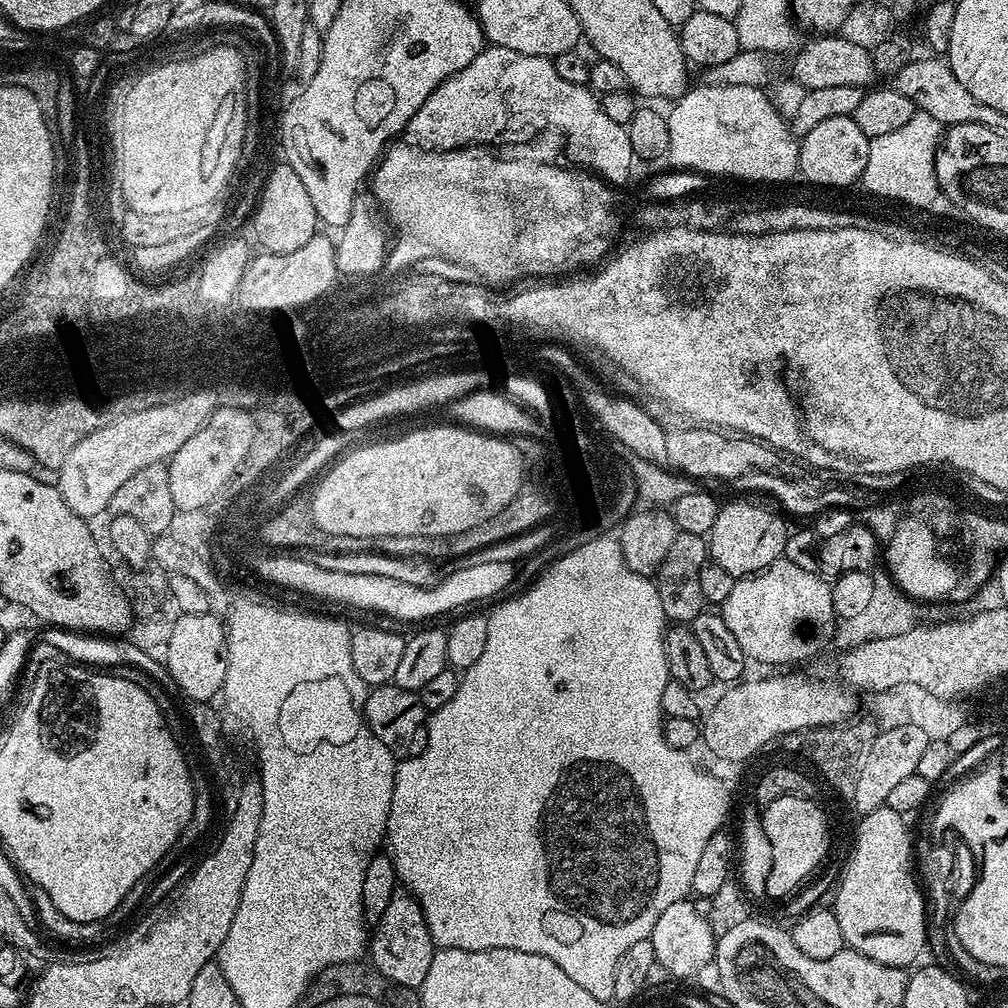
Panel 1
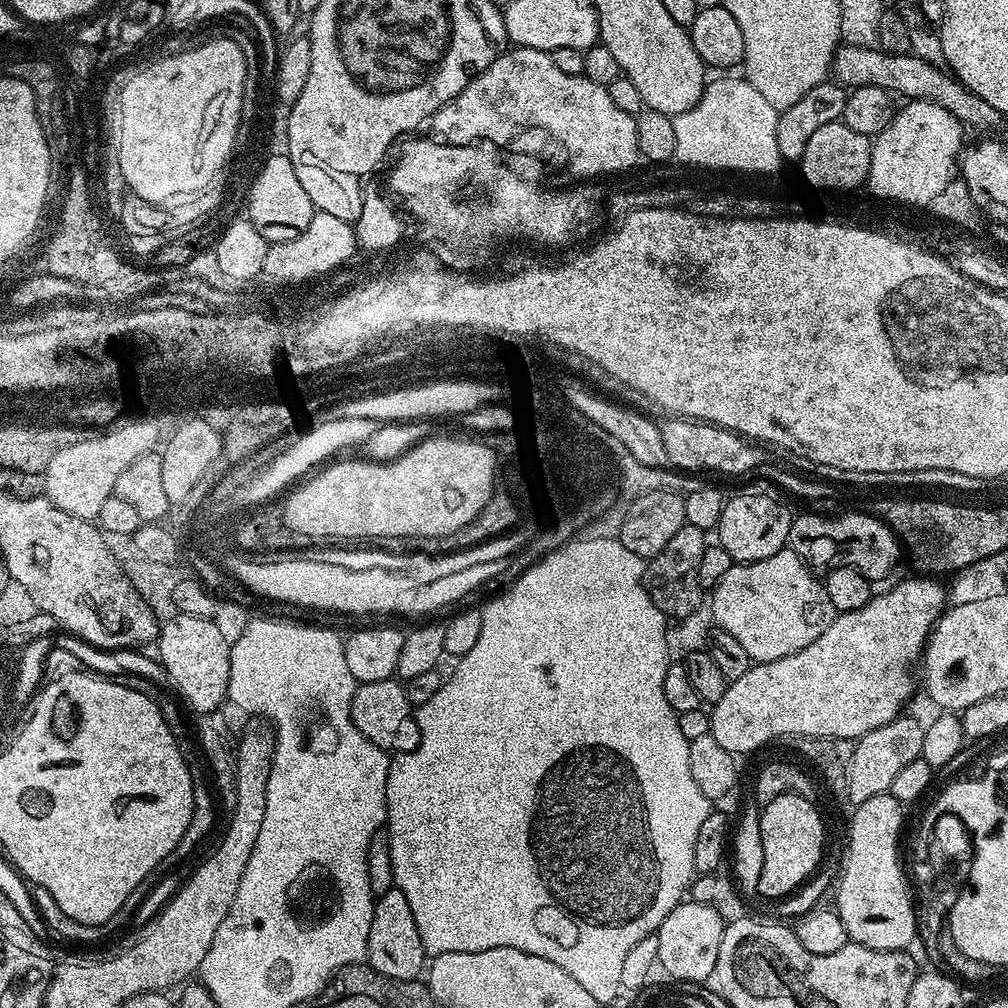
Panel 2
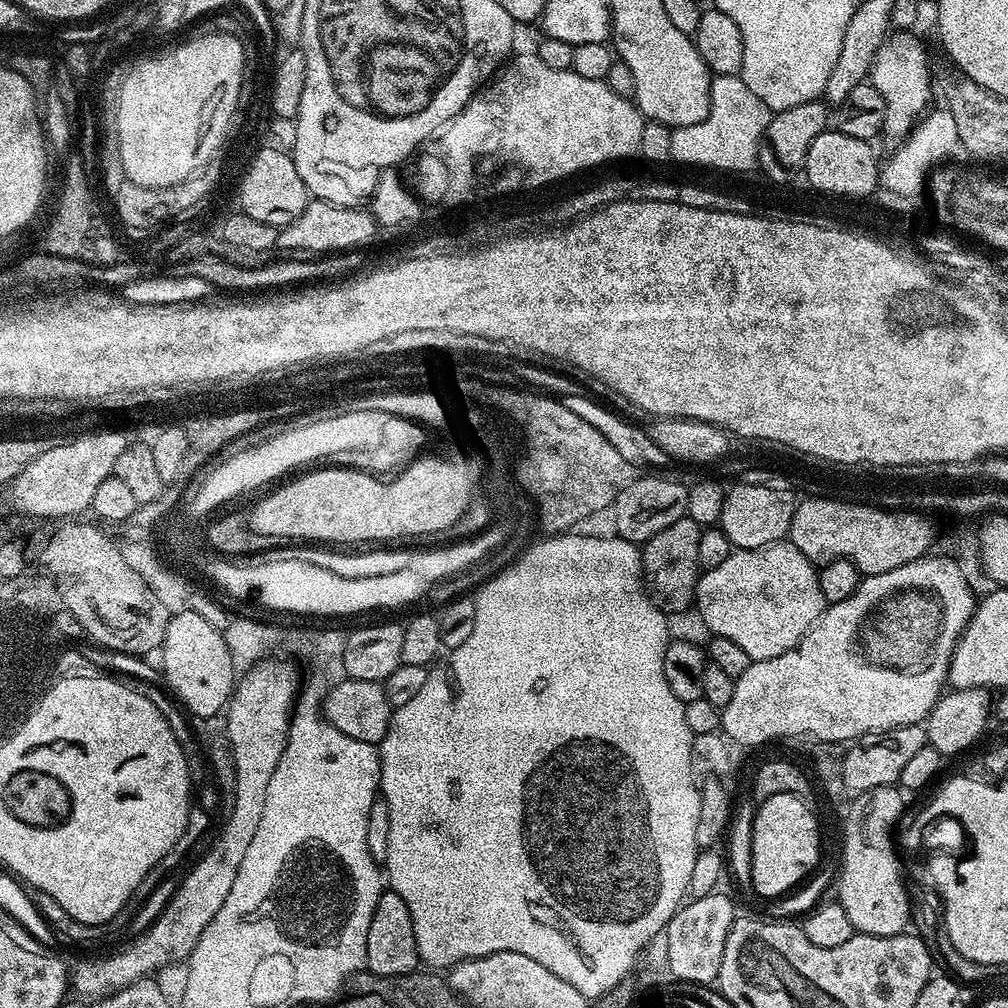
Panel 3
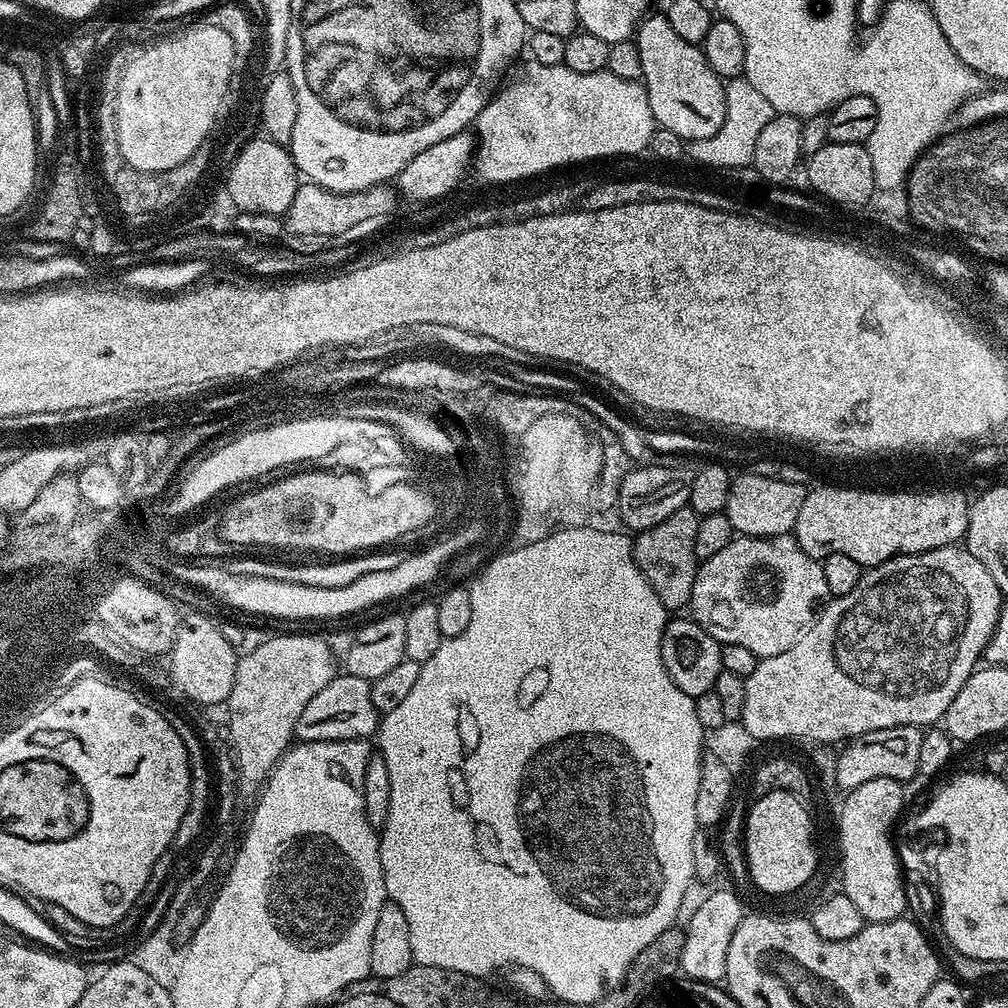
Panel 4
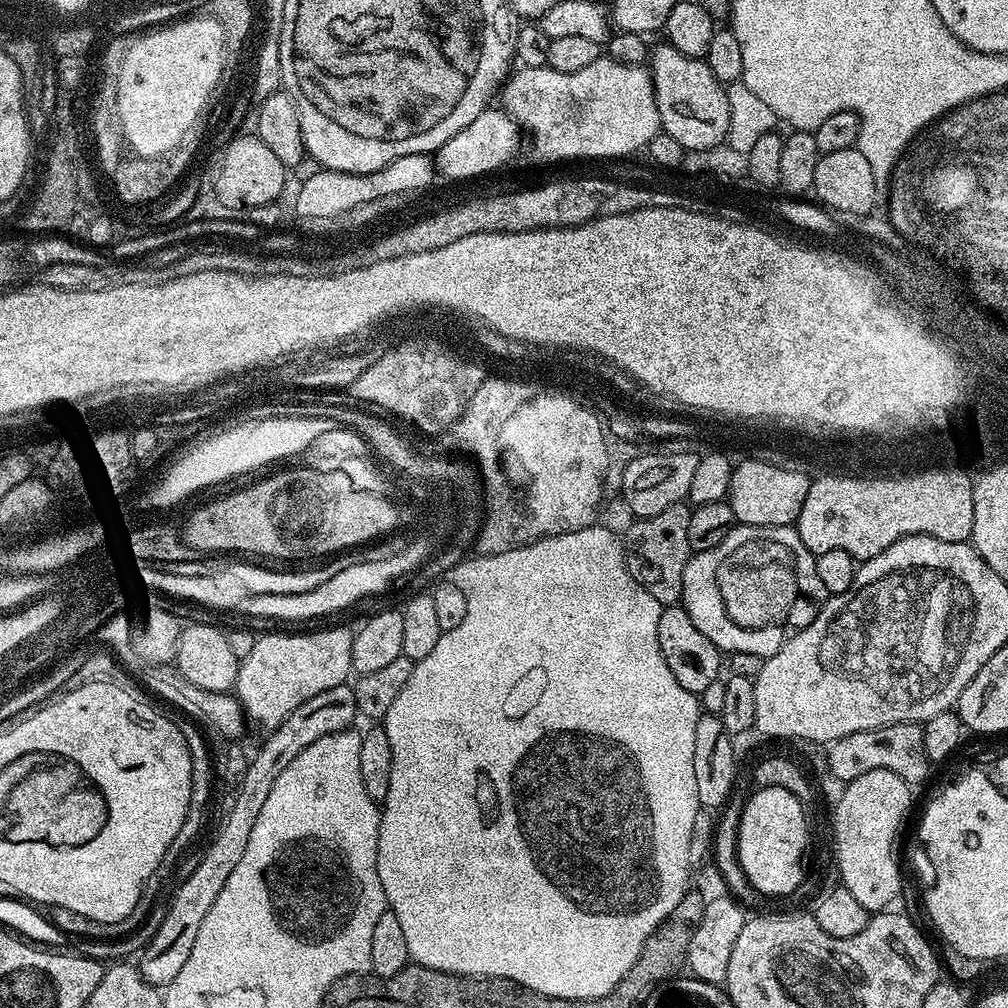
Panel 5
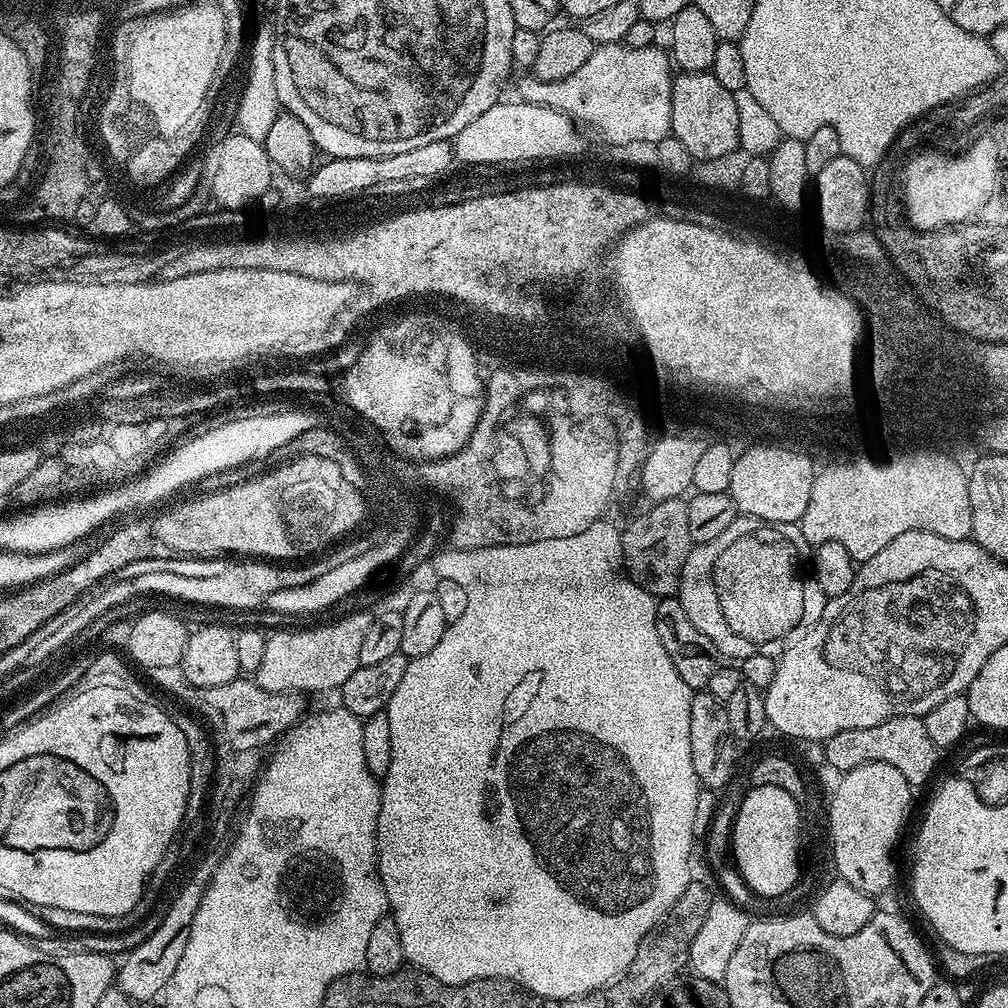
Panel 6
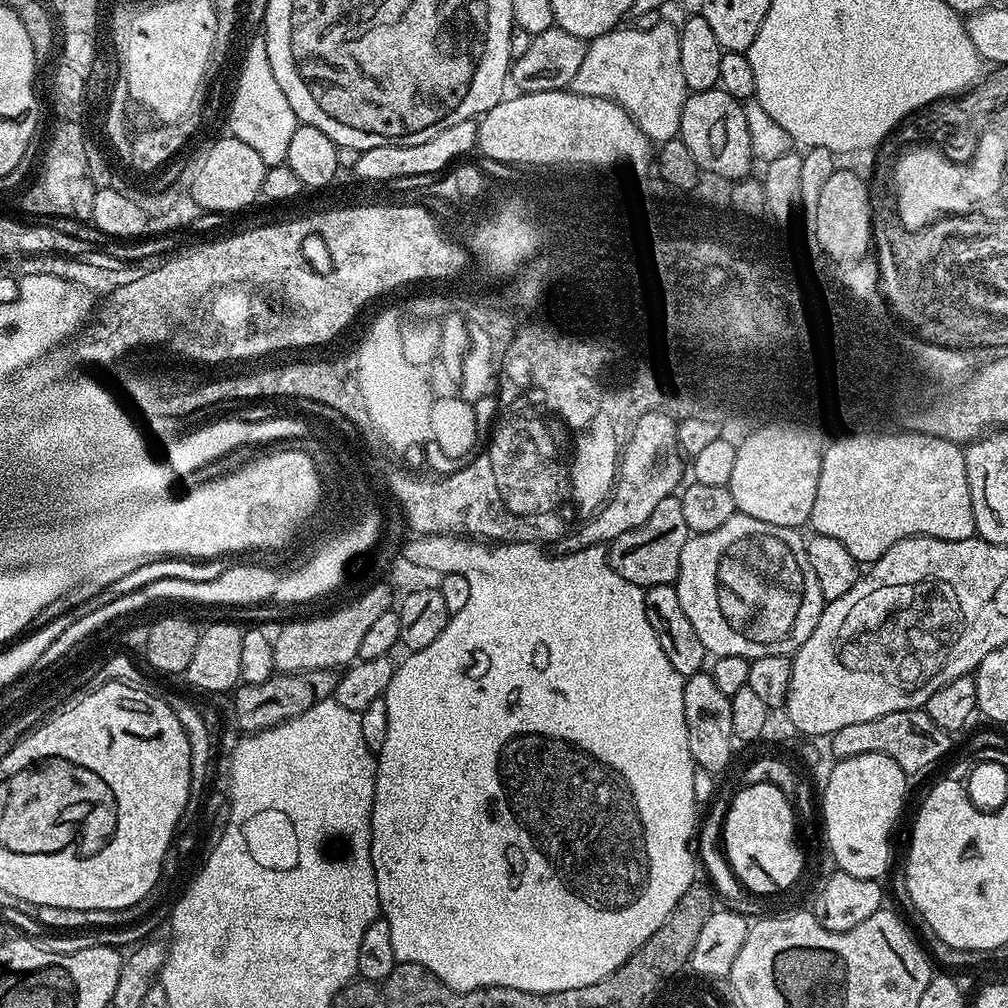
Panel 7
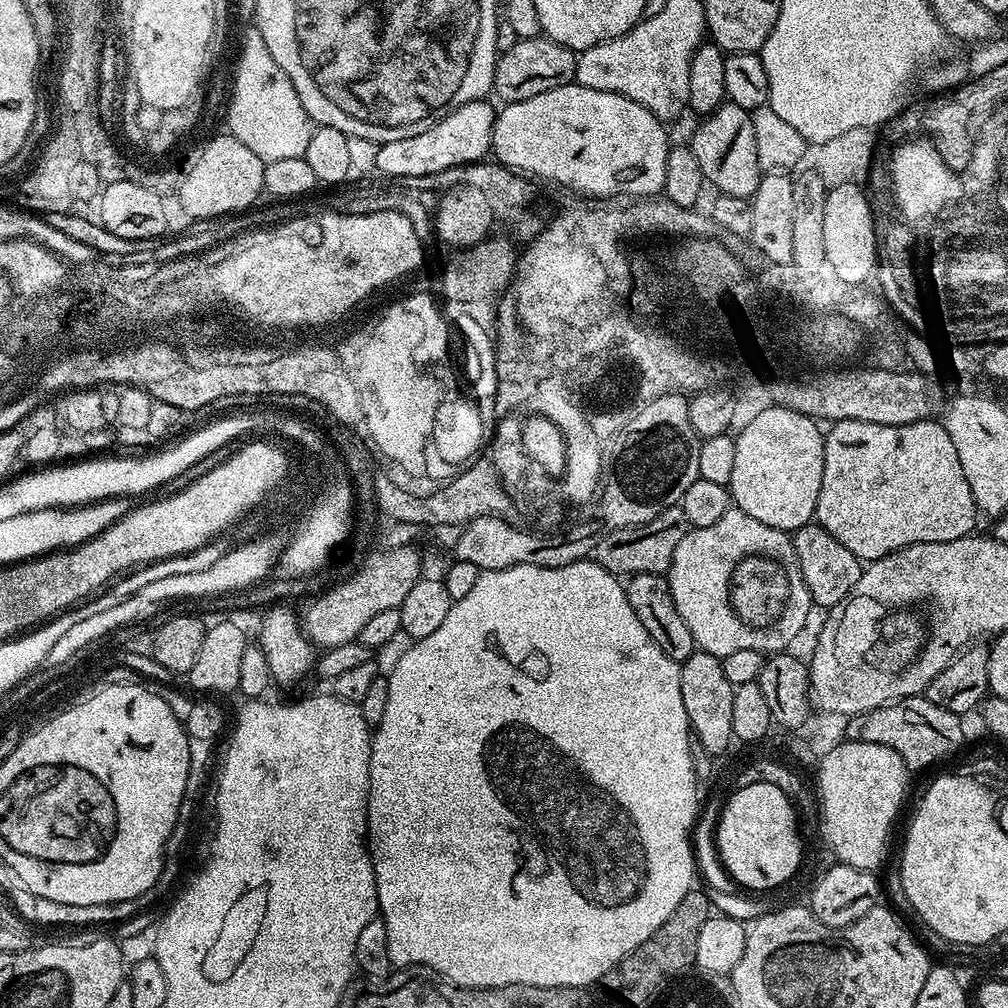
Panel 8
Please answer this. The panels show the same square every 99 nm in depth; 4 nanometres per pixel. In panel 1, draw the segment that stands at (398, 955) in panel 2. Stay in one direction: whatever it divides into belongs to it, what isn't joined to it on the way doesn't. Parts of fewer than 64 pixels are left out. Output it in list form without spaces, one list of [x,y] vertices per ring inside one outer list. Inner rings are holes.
[[[398,890],[390,898],[390,906],[386,906],[386,911],[382,913],[382,918],[374,925],[371,933],[371,967],[390,978],[390,982],[419,990],[426,982],[426,973],[430,970],[430,962],[437,950],[438,946],[432,940],[422,906],[411,892]]]

